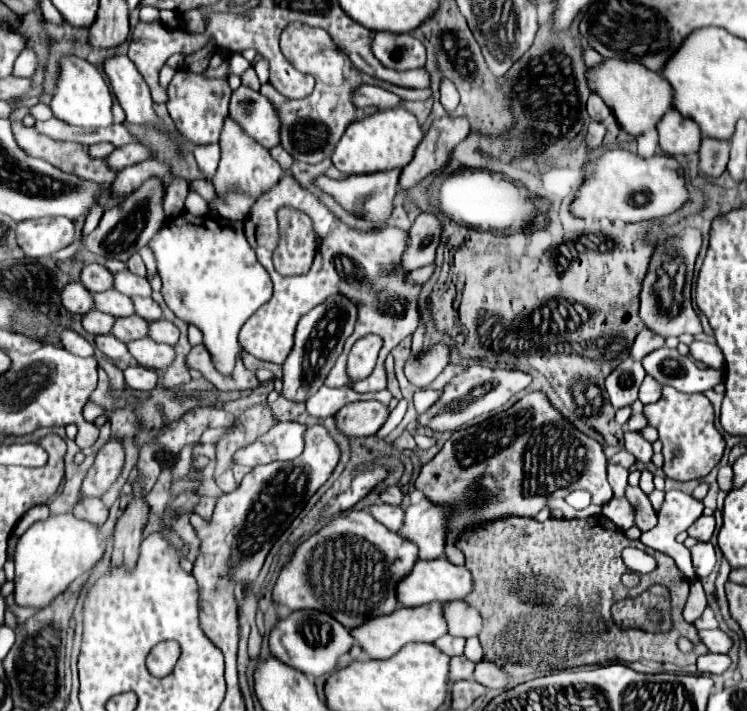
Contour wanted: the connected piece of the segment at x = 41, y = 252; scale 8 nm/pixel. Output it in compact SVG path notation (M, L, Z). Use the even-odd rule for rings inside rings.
M63 216L23 220L17 222L15 236L19 238L19 248L23 248L25 256L41 258L73 242L73 224Z

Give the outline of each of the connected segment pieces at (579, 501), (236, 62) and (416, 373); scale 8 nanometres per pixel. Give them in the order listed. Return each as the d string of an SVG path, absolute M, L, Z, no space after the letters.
M575 490L575 492L571 492L571 494L565 498L565 502L567 502L569 506L581 510L581 508L587 508L587 506L591 504L591 494L589 494L587 490Z
M241 54L229 56L229 74L241 74L247 70L247 66L251 66L251 64Z
M435 344L427 348L421 358L405 364L405 376L411 384L425 388L441 374L441 370L447 364L449 364L449 348L443 344Z

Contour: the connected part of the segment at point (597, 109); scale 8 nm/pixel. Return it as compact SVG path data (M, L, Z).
M595 92L587 100L587 112L589 112L591 120L597 120L597 122L603 122L603 120L607 120L611 116L609 106Z

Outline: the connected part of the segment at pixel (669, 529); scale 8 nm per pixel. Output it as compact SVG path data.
M669 490L665 502L659 510L659 524L655 530L649 530L641 536L641 542L653 550L659 550L671 556L677 562L677 568L688 580L697 580L693 570L691 553L683 544L677 544L677 534L687 530L703 514L703 502L685 494L681 490Z

